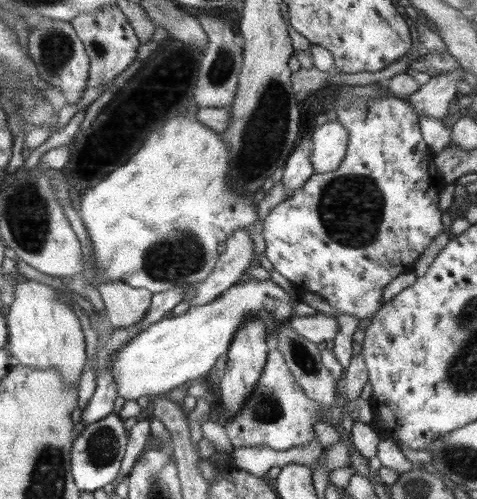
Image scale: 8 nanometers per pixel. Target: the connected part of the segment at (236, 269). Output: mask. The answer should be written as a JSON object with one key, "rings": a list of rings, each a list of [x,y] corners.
{"rings":[[[235,230],[225,242],[224,252],[219,254],[210,276],[195,287],[196,297],[189,301],[190,306],[208,304],[239,282],[251,266],[254,251],[254,243],[248,231]]]}

